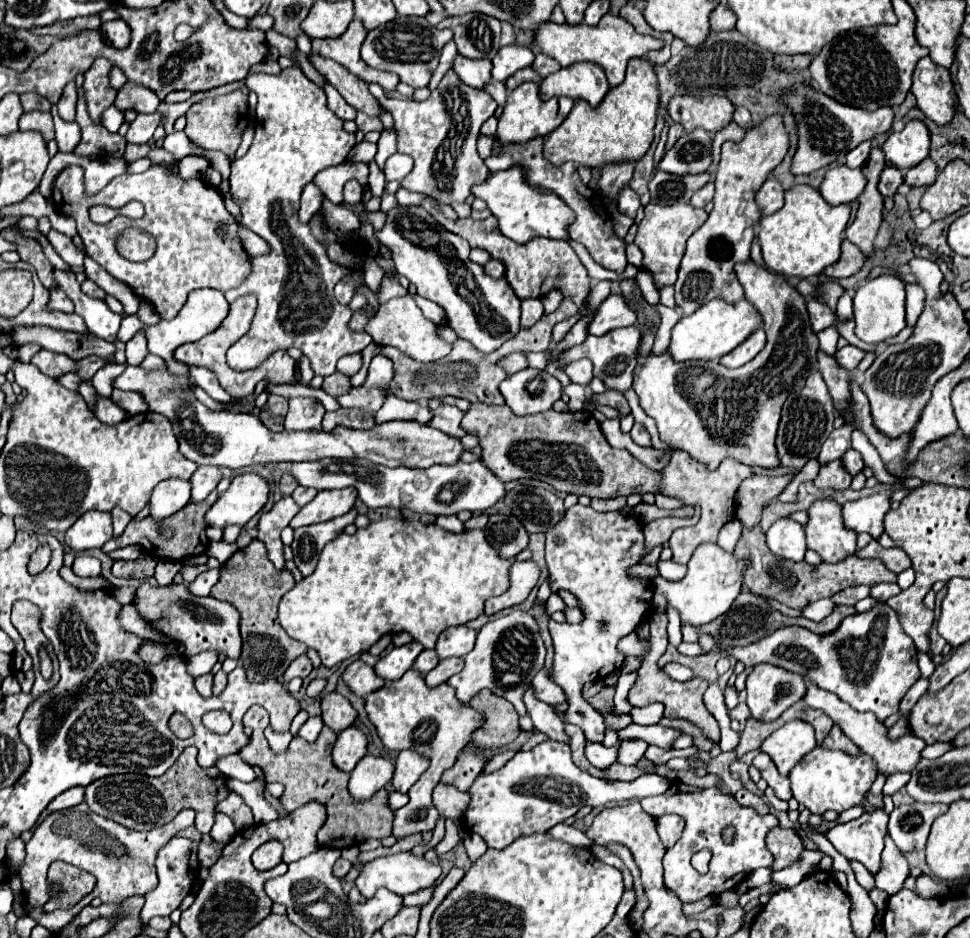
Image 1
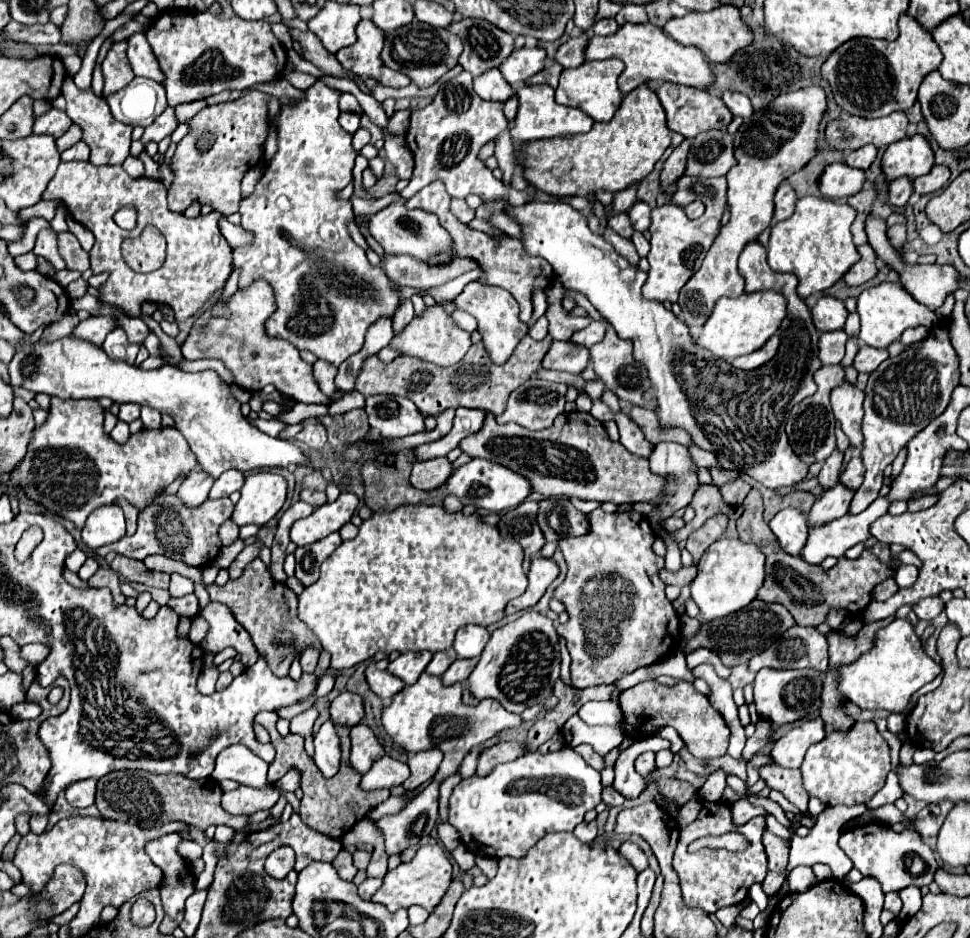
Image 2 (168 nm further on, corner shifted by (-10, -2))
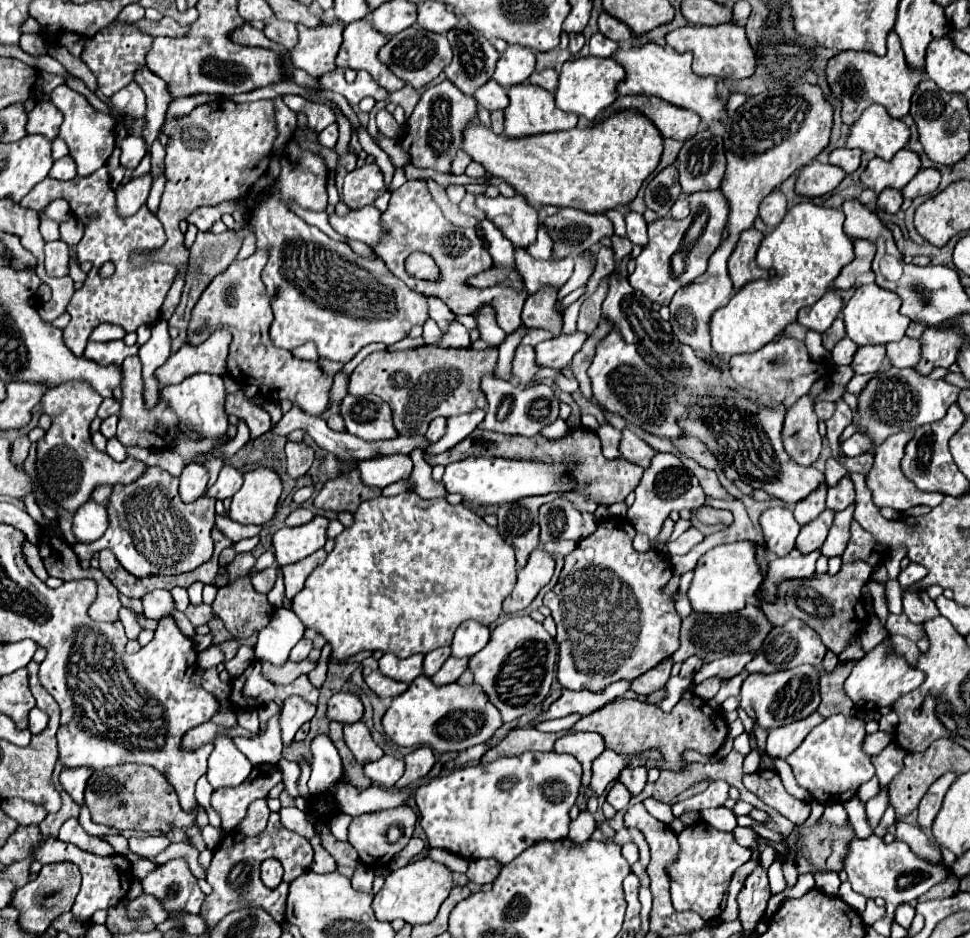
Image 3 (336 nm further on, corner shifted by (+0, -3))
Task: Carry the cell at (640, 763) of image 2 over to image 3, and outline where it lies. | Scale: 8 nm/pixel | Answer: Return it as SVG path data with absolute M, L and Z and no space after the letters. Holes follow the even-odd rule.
M635 767L635 769L623 769L619 775L619 783L623 783L631 795L639 795L647 783L647 769Z

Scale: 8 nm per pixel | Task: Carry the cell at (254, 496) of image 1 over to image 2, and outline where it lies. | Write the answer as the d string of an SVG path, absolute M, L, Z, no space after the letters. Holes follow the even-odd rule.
M259 472L249 474L241 488L241 498L235 504L231 520L237 526L269 522L283 506L287 498L287 482L279 474Z

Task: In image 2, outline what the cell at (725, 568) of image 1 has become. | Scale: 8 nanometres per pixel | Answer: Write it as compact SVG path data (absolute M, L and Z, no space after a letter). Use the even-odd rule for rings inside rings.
M721 538L717 542L713 542L701 556L699 564L697 564L697 576L691 582L691 598L695 600L695 604L699 606L699 620L701 622L711 622L717 618L723 618L727 614L733 614L741 608L745 608L751 600L757 598L757 590L761 588L765 578L765 554L759 550L759 546L755 544L745 544L741 540L731 540L731 538Z

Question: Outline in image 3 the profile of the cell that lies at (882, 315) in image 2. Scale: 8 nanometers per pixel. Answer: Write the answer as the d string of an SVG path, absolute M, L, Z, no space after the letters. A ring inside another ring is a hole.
M875 283L873 285L861 285L843 309L843 321L845 321L847 337L853 343L857 343L859 347L863 347L863 345L887 345L891 341L899 341L911 323L909 317L903 317L899 313L899 307L901 307L901 299L893 291L881 289Z

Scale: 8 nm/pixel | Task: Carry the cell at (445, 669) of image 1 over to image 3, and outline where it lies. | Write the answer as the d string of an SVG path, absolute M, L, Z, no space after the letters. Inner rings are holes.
M449 657L447 661L445 661L445 665L441 667L441 671L437 671L437 675L433 675L431 677L431 681L435 683L435 685L449 685L449 683L455 683L459 677L461 677L461 673L467 669L467 663L469 663L469 659L457 659L457 657Z

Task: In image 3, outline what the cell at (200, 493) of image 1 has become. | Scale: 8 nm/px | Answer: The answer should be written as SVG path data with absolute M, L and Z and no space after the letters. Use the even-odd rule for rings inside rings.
M225 465L221 469L215 485L209 487L207 495L215 497L215 499L227 499L227 497L233 497L237 493L237 489L241 489L241 485L243 485L243 473L239 473L231 465Z

